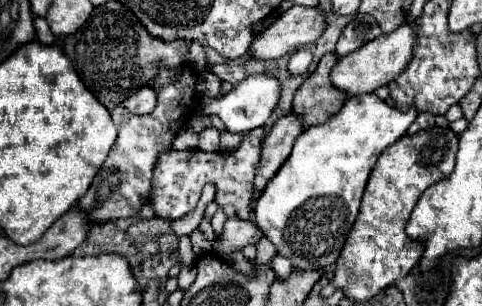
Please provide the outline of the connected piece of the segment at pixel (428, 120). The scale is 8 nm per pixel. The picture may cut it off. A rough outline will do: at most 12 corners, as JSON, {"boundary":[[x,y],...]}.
{"boundary":[[418,112],[416,120],[408,128],[414,136],[422,128],[434,126],[434,116]]}

